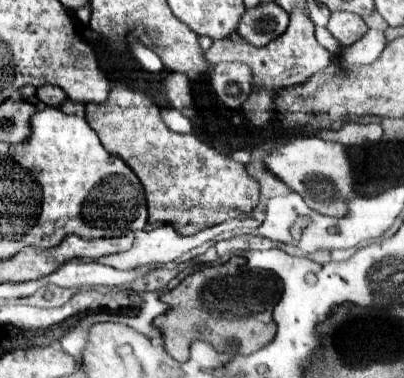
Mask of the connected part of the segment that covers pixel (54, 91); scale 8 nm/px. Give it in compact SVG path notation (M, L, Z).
M41 86L37 88L37 98L47 106L59 108L65 100L65 92L59 86Z

